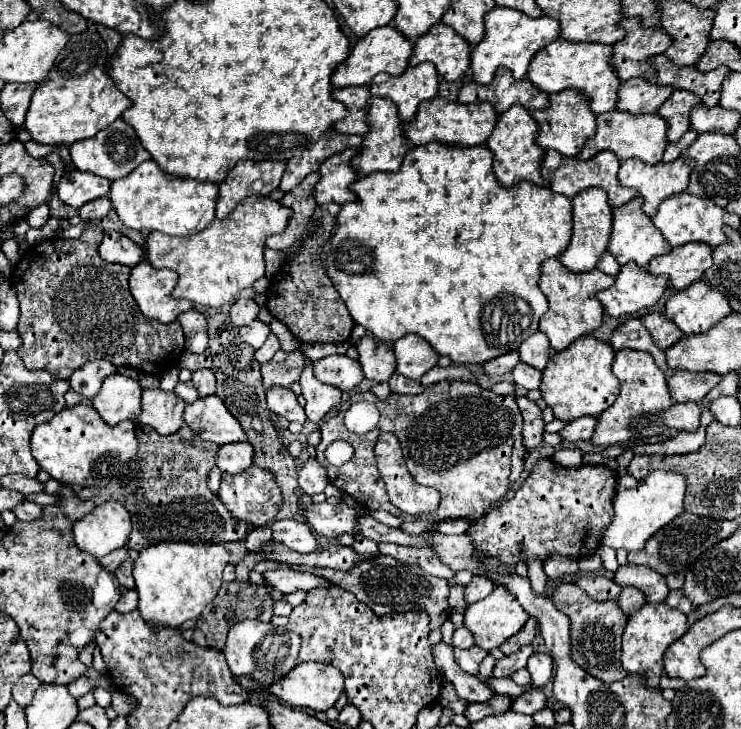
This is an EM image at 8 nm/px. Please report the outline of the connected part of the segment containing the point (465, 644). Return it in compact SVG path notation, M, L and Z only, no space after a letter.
M465 626L455 630L455 634L453 634L453 646L455 648L471 648L473 644L475 644L475 640L473 640L471 630L467 630Z

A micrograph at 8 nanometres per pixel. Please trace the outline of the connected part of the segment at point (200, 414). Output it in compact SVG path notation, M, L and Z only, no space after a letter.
M215 394L187 404L183 412L183 422L207 442L229 444L247 440L239 422L231 416L221 398Z

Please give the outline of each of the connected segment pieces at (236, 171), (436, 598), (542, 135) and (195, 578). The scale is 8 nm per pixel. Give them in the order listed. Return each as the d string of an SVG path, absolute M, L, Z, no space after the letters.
M241 160L219 184L217 218L225 218L247 196L269 196L285 172L285 162Z
M377 556L377 560L363 560L357 562L347 572L335 572L319 568L319 576L327 578L331 584L341 586L357 596L359 602L365 602L373 612L377 614L389 614L389 612L411 612L411 610L423 610L429 616L431 630L437 630L447 618L449 618L449 584L443 578L435 578L431 574L423 574L421 568L415 568L411 578L405 580L405 564L391 558L391 556Z
M561 90L555 94L549 94L549 108L547 110L535 110L531 112L535 122L539 124L539 134L535 142L547 150L553 148L561 156L577 156L587 142L587 138L595 136L595 114L589 110L589 104L585 98L579 96L575 90Z
M163 542L139 552L133 566L135 588L139 592L141 616L147 624L181 626L185 620L199 618L205 606L221 588L221 572L229 562L229 554L221 544L187 544Z

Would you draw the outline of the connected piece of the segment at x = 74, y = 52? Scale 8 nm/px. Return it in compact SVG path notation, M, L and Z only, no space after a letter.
M91 24L85 32L73 34L67 46L59 52L55 66L47 78L37 84L31 106L25 116L25 130L37 144L67 144L95 136L99 130L113 124L123 110L131 106L131 100L117 90L113 80L105 72L107 48L95 26Z

